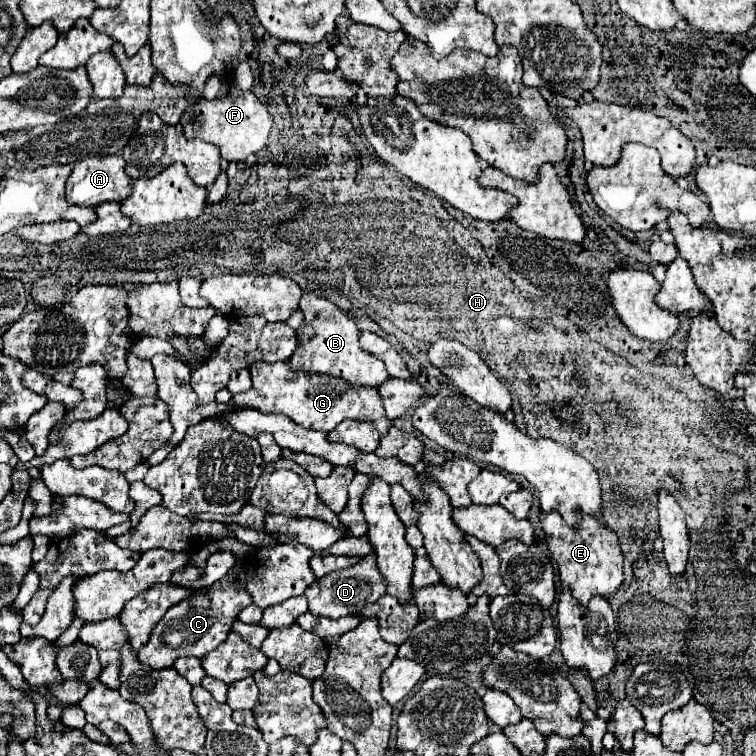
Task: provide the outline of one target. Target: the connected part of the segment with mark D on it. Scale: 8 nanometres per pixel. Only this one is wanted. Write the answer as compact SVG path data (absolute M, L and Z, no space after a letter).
M374 554L364 556L352 568L338 570L334 574L328 574L326 578L316 580L314 586L310 586L310 590L306 590L310 612L314 616L326 616L332 620L338 620L338 618L348 616L348 614L358 614L358 610L362 610L362 606L376 602L384 594L386 594L386 582L382 582L382 576L378 574Z

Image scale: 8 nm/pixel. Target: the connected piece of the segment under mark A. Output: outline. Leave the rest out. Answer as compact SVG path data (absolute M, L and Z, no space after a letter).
M106 156L106 158L82 158L74 164L72 174L66 184L66 200L74 206L90 206L96 208L102 202L122 202L130 196L130 178L124 172L122 156Z

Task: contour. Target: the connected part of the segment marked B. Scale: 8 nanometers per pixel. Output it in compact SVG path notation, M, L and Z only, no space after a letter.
M304 294L300 298L300 310L304 314L304 322L314 328L314 336L308 342L302 342L290 358L290 368L296 372L312 372L312 374L330 374L342 378L350 386L380 386L390 376L384 368L384 362L366 354L358 346L358 334L354 320L348 318L336 304L316 294Z

